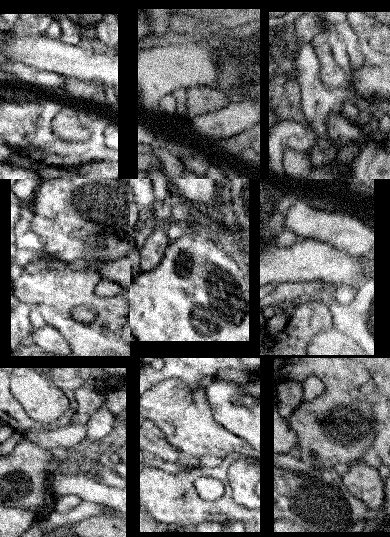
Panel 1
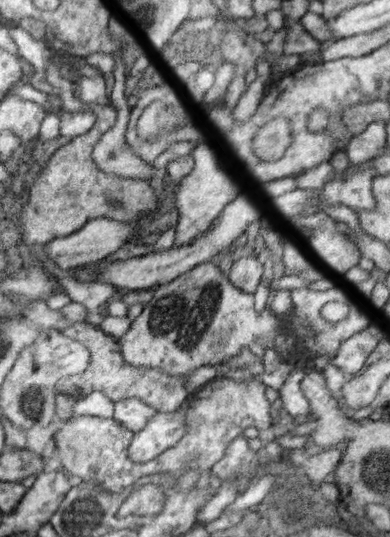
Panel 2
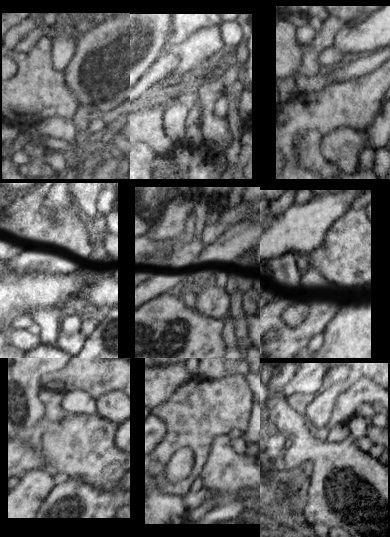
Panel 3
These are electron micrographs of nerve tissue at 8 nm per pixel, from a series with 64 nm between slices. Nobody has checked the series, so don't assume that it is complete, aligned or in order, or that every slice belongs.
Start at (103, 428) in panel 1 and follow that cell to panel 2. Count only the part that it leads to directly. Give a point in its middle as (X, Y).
(293, 403)

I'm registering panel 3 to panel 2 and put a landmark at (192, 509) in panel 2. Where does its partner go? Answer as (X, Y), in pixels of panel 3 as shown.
(184, 507)

